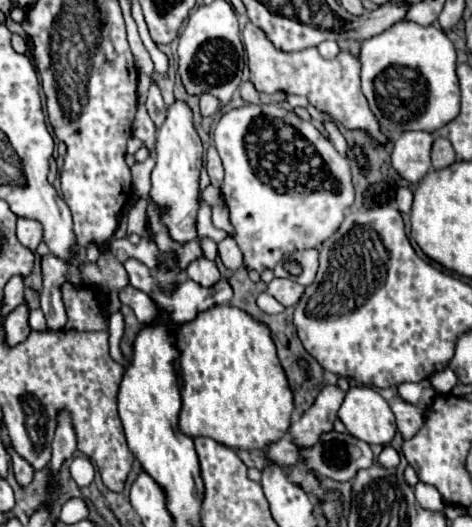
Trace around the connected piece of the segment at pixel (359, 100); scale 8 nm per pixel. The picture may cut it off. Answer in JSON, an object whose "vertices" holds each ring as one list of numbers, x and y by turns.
{"vertices":[[247,22,243,28,243,42,249,56,251,68,251,82,259,92,277,92,283,90,287,94,301,94,319,108,323,114,331,116,335,122,347,128,363,128,367,130,377,142,387,142,389,134,381,130,373,112,369,112,369,104,359,86,359,60,349,52,339,52,337,58,325,60,315,46,309,46,299,52,283,52,277,50,271,40,265,36,261,28,253,22]]}

